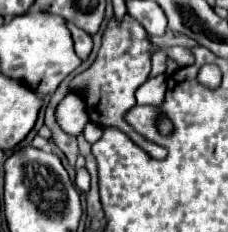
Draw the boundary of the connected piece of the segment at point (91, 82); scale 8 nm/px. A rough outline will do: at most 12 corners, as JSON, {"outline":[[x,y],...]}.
{"outline":[[113,18],[81,88],[93,124],[123,130],[149,156],[167,150],[125,122],[151,72],[135,18]]}

